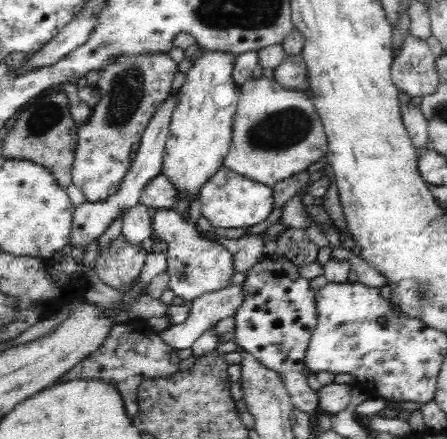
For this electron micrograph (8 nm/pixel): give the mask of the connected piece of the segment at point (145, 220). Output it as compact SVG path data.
M138 203L123 214L121 233L132 245L141 245L151 235L153 209Z

